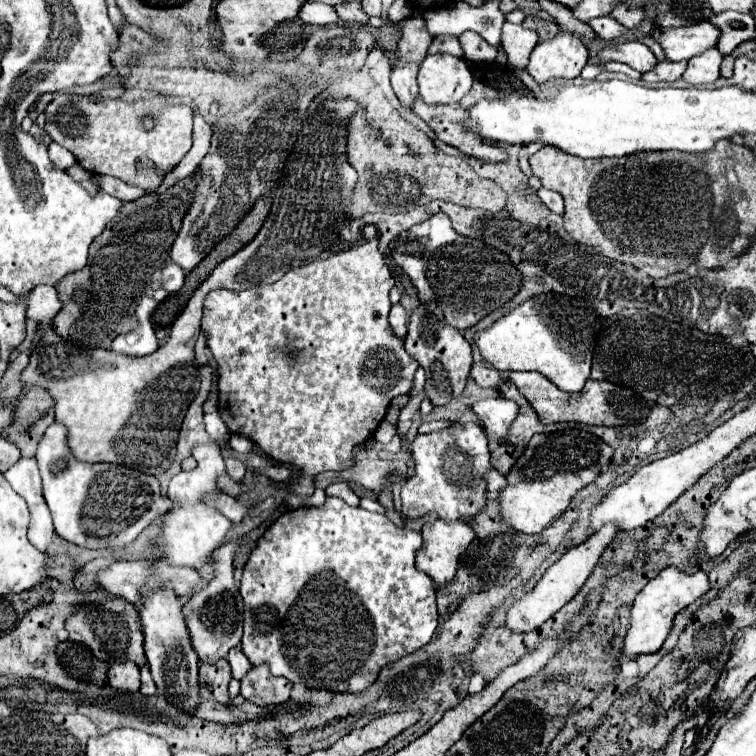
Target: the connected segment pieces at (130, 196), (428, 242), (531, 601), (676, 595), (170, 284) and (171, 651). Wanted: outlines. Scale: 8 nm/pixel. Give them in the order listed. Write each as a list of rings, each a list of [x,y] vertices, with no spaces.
[[[96,176],[96,178],[98,178],[98,182],[100,182],[100,186],[102,186],[102,190],[106,194],[112,194],[112,196],[120,198],[122,202],[136,200],[136,198],[140,198],[144,194],[142,188],[130,186],[130,184],[122,182],[122,180],[118,180],[118,178],[112,178],[112,176]]]
[[[434,214],[426,222],[420,222],[416,226],[412,226],[410,230],[398,234],[390,242],[390,256],[408,274],[408,278],[416,286],[418,300],[420,302],[434,302],[442,310],[444,320],[450,326],[454,326],[456,330],[472,328],[482,318],[486,318],[490,312],[498,310],[508,300],[512,300],[514,294],[522,288],[522,274],[516,270],[516,266],[512,264],[512,260],[504,252],[488,246],[482,240],[460,236],[452,228],[448,216],[444,216],[444,214]]]
[[[614,522],[612,524],[604,524],[600,528],[600,532],[596,532],[594,536],[590,536],[586,542],[570,548],[556,564],[552,564],[546,570],[546,574],[542,576],[542,580],[536,584],[536,588],[532,592],[524,594],[520,602],[516,602],[514,606],[510,606],[508,618],[506,618],[506,628],[510,632],[530,632],[530,630],[542,626],[552,614],[556,614],[566,602],[570,602],[580,592],[580,588],[588,580],[590,572],[598,564],[598,558],[614,542],[616,536],[618,536],[618,526]]]
[[[670,566],[664,568],[660,572],[660,576],[656,576],[654,580],[650,580],[646,584],[646,588],[636,596],[634,606],[632,606],[632,618],[630,618],[630,630],[628,636],[624,640],[624,648],[622,652],[630,658],[640,656],[640,654],[652,654],[658,652],[664,644],[664,640],[668,638],[668,632],[674,624],[674,616],[684,610],[688,604],[692,604],[694,600],[698,600],[700,596],[704,596],[710,590],[710,580],[708,574],[698,570],[694,574],[686,574],[682,572],[678,566]]]
[[[166,264],[164,268],[162,268],[162,286],[164,286],[164,290],[168,290],[168,292],[178,292],[180,288],[182,288],[182,284],[184,284],[184,270],[178,266],[178,264]]]
[[[164,588],[152,594],[146,594],[142,600],[140,620],[144,630],[144,646],[146,646],[146,658],[152,672],[152,678],[158,686],[158,694],[168,700],[168,704],[194,714],[200,698],[198,688],[198,656],[192,652],[192,644],[188,640],[188,630],[182,616],[182,604],[176,596],[176,592]]]

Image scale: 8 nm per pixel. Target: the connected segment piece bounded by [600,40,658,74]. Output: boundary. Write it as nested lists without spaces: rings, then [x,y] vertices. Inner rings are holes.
[[[630,40],[630,42],[624,42],[624,44],[614,44],[614,46],[604,48],[600,52],[600,62],[610,62],[610,60],[624,62],[624,64],[632,66],[634,70],[642,72],[642,74],[648,72],[658,62],[654,52],[638,40]]]

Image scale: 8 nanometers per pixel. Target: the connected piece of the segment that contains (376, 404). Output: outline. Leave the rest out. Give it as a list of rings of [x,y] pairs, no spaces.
[[[366,226],[362,236],[364,236],[364,240],[356,248],[335,252],[330,258],[316,258],[308,264],[292,268],[274,284],[256,286],[256,288],[248,288],[248,290],[218,288],[218,290],[208,292],[208,296],[204,300],[202,332],[206,334],[206,344],[212,350],[212,356],[218,364],[218,412],[232,434],[250,438],[270,458],[292,464],[300,470],[300,476],[290,486],[290,492],[300,498],[308,498],[314,492],[314,480],[304,480],[304,478],[314,478],[316,474],[326,472],[326,470],[340,472],[340,470],[348,470],[354,466],[354,450],[358,446],[362,446],[374,434],[374,430],[386,416],[390,400],[394,396],[402,396],[402,394],[410,392],[414,372],[418,368],[416,360],[412,360],[412,356],[408,356],[408,352],[404,350],[404,340],[398,338],[388,324],[388,312],[390,312],[388,292],[394,286],[394,278],[392,278],[388,266],[384,264],[384,256],[378,252],[376,228]]]

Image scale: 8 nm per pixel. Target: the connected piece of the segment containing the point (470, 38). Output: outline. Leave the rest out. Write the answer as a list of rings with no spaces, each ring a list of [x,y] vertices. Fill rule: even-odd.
[[[464,32],[460,36],[460,44],[464,48],[464,58],[470,64],[486,64],[494,62],[498,56],[498,50],[490,44],[486,44],[476,32]]]

